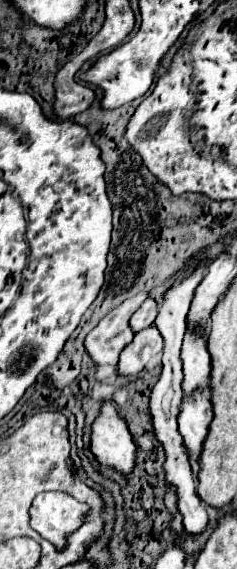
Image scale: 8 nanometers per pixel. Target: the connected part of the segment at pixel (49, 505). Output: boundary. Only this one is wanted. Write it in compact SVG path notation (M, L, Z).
M48 491L34 499L32 525L58 551L62 551L68 545L68 537L84 525L88 511L90 507L86 503L76 501L68 493Z

